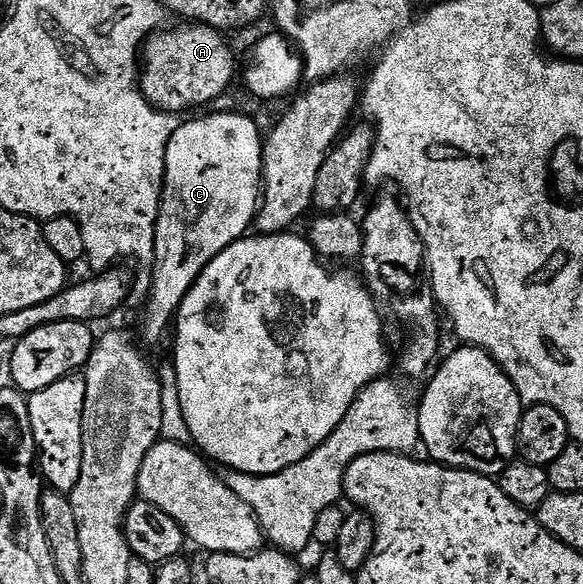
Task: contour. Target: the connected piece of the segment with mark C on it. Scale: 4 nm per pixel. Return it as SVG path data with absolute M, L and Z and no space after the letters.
M210 113L207 117L198 117L187 125L173 130L170 143L166 146L166 180L164 182L164 196L162 198L162 211L158 218L157 240L160 242L160 256L157 258L159 269L154 273L154 294L150 297L150 306L146 309L146 337L150 341L158 341L166 333L166 328L171 328L176 314L182 308L189 291L198 282L198 277L218 255L232 243L236 243L241 237L247 236L255 224L260 208L260 202L264 197L264 182L262 172L264 170L264 133L258 130L258 125L250 117L242 113Z

